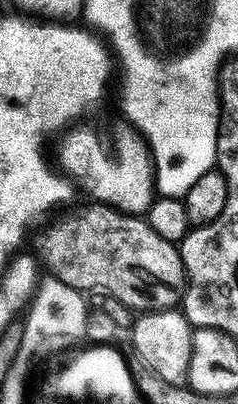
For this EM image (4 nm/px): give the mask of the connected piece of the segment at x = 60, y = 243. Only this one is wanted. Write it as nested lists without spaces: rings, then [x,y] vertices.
[[[90,203],[90,206],[83,211],[79,217],[68,217],[59,225],[54,226],[48,233],[42,237],[41,260],[46,265],[49,272],[58,280],[62,280],[69,287],[74,287],[81,291],[88,289],[102,289],[105,296],[120,299],[130,310],[137,310],[138,289],[146,289],[150,281],[156,284],[150,289],[150,297],[155,301],[153,303],[158,307],[170,307],[179,300],[180,293],[172,286],[179,284],[183,276],[182,254],[179,246],[175,242],[161,238],[149,225],[146,219],[138,215],[123,213],[111,206],[101,203]]]

